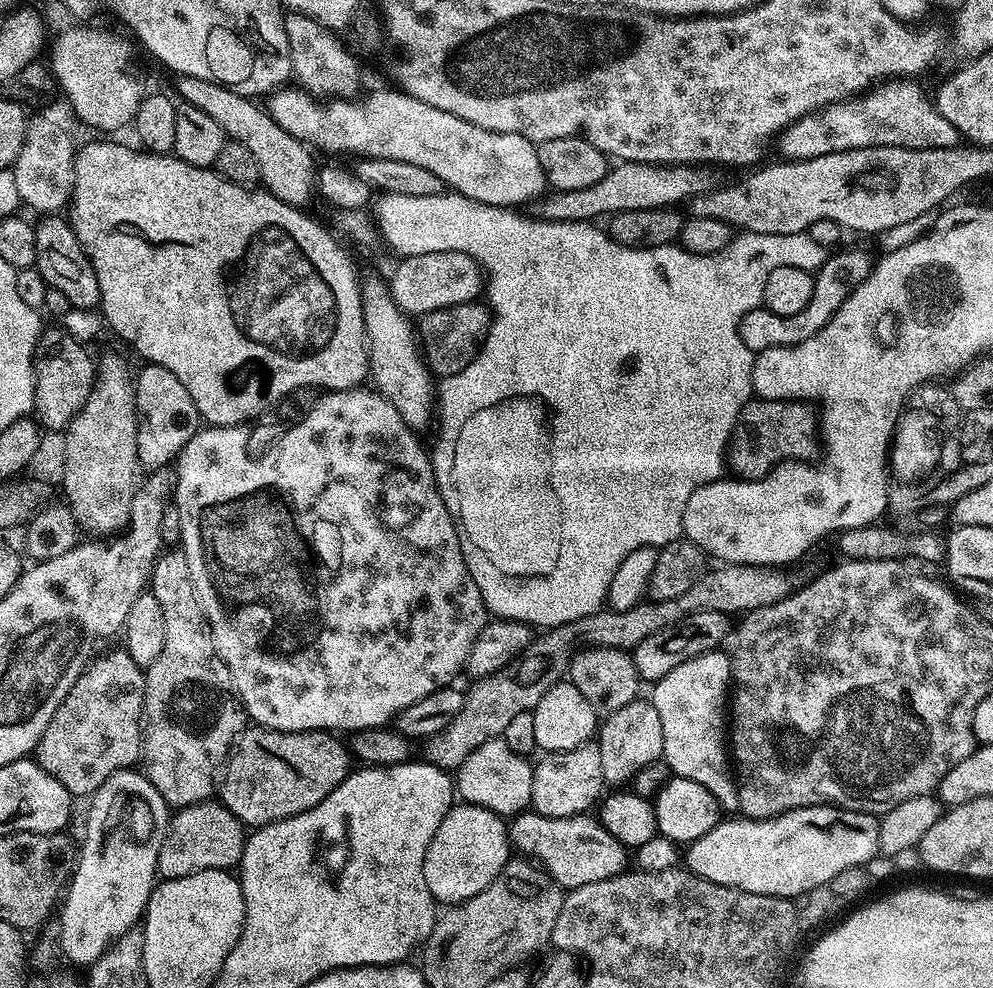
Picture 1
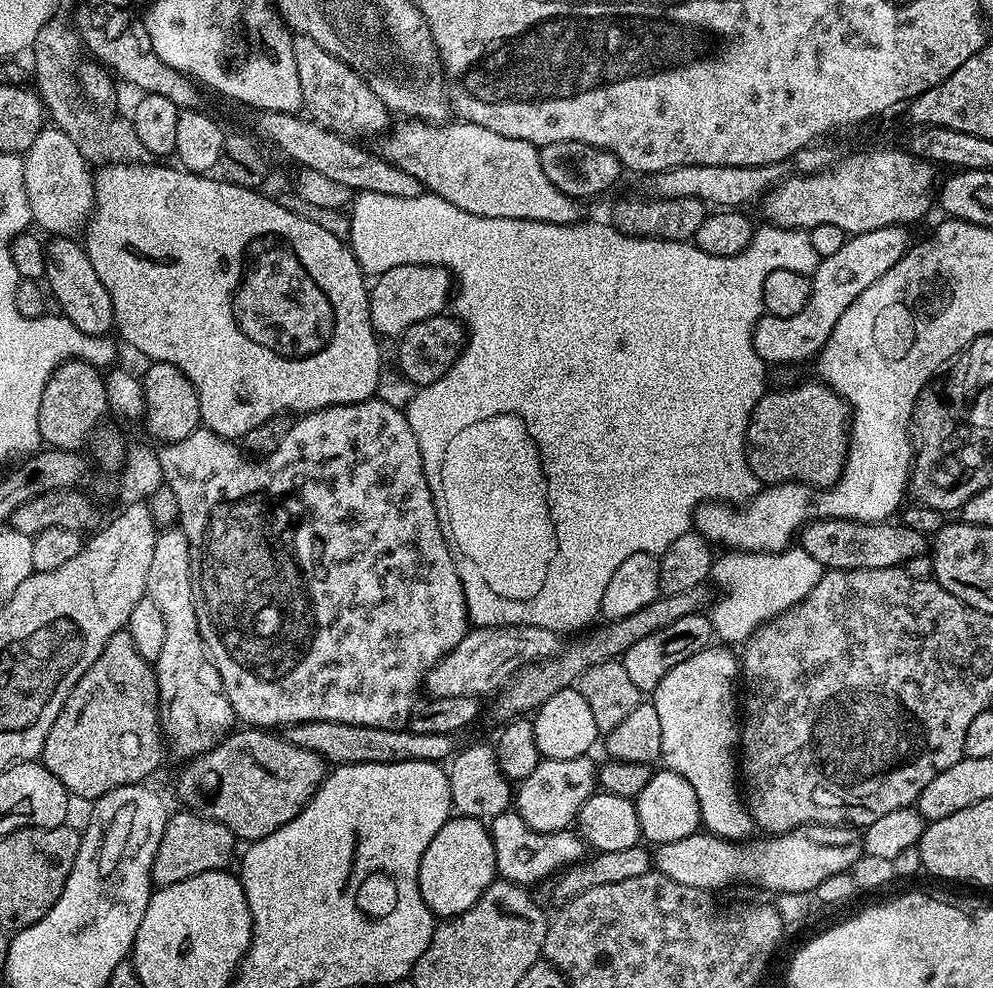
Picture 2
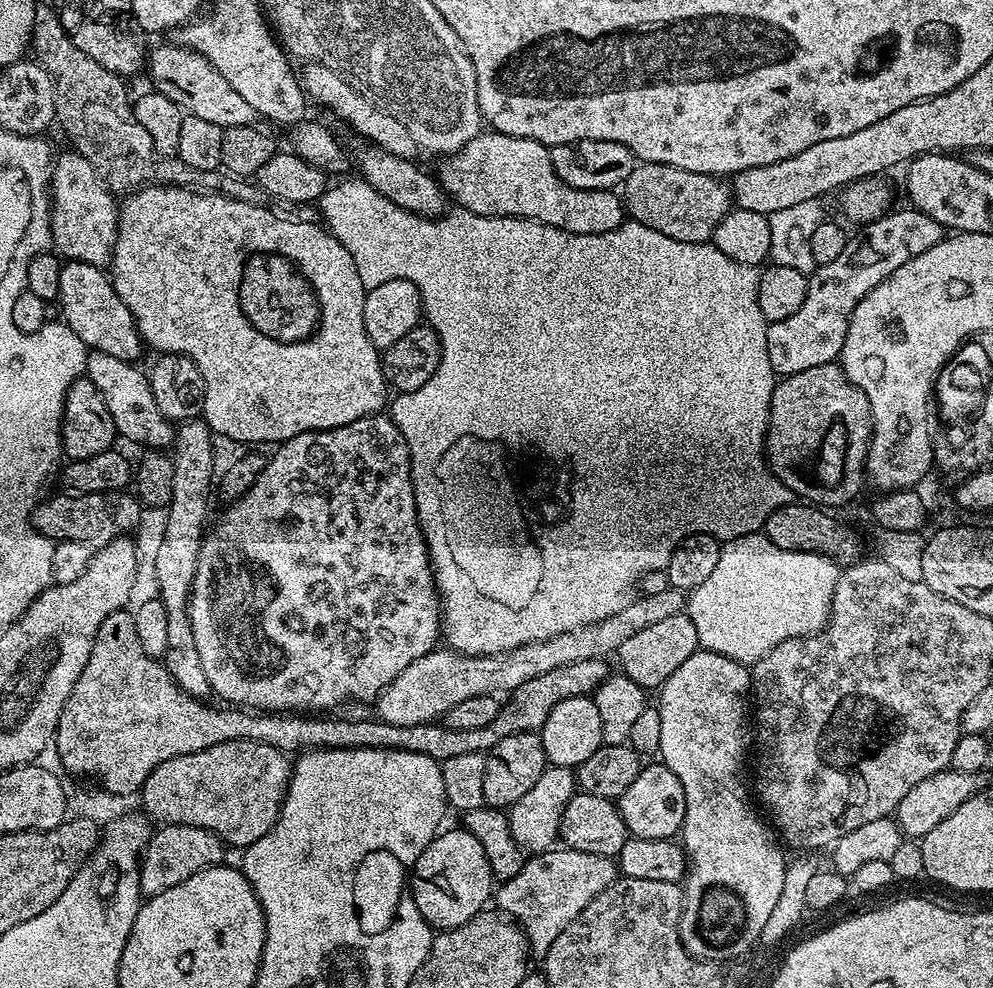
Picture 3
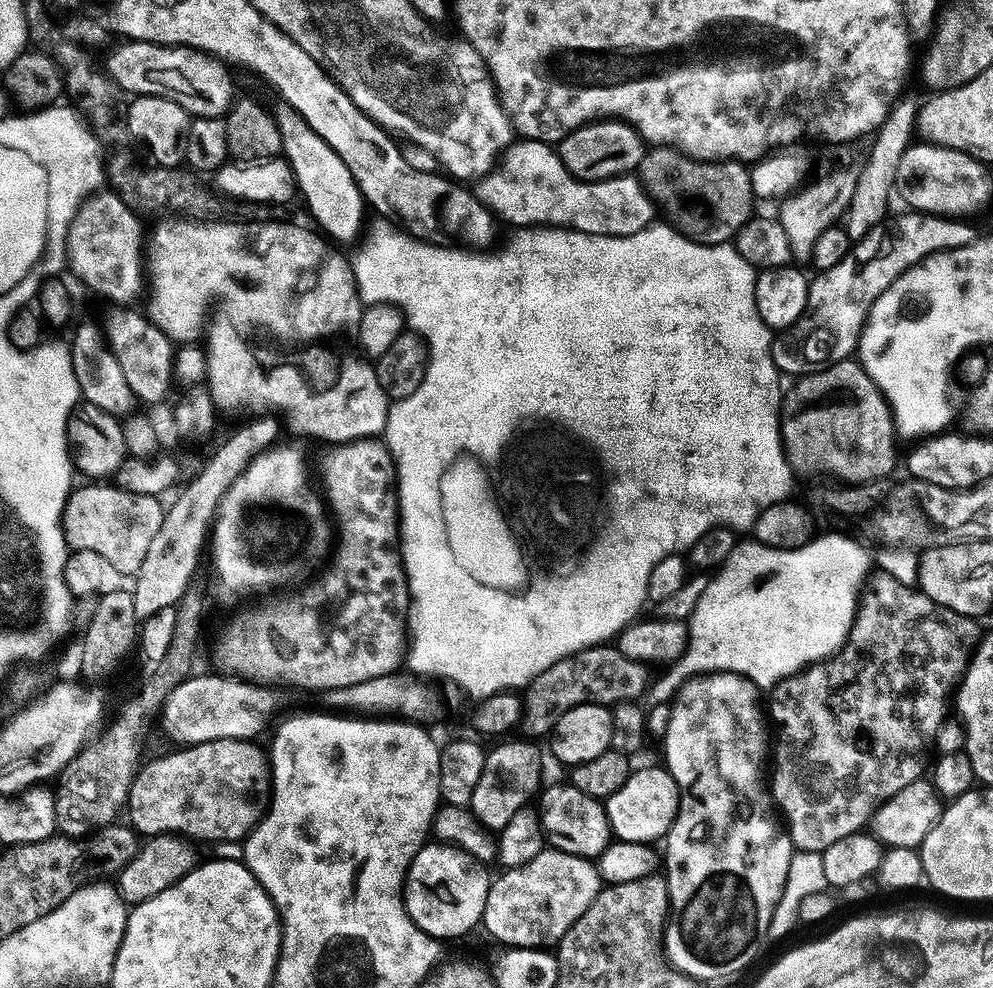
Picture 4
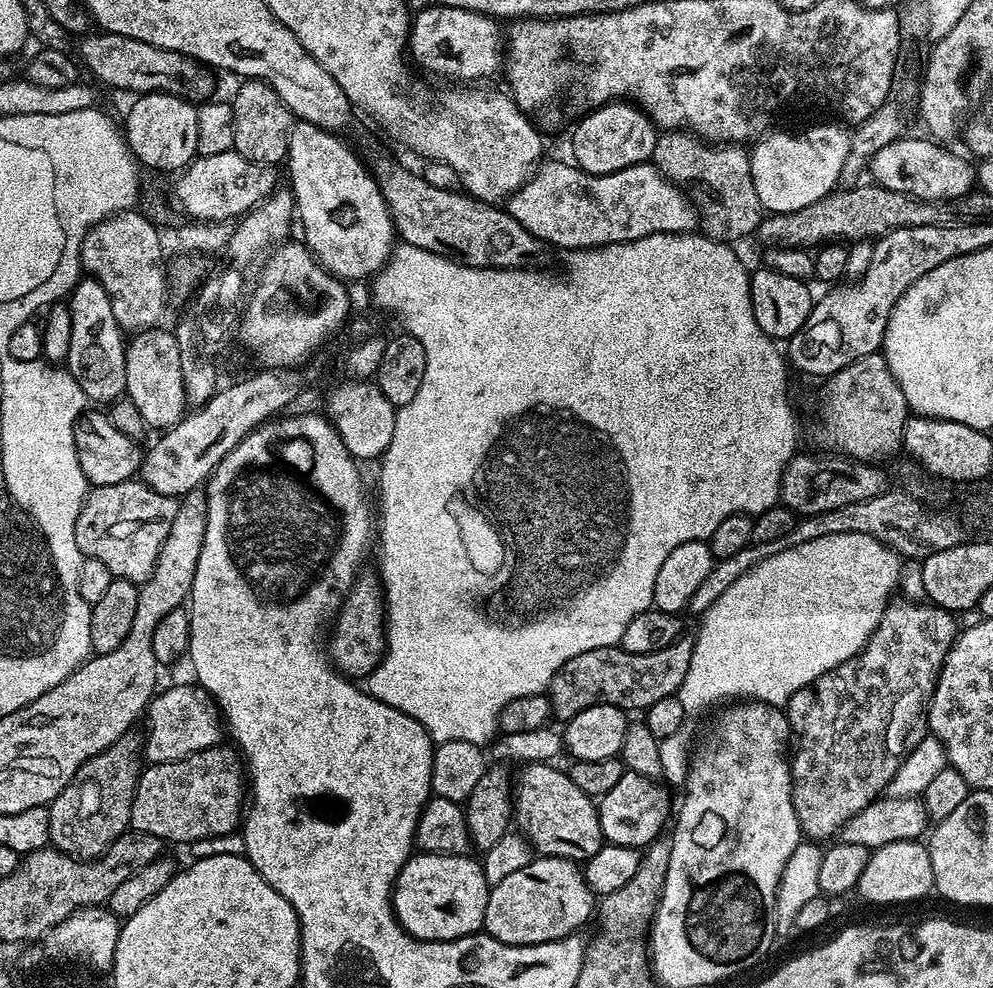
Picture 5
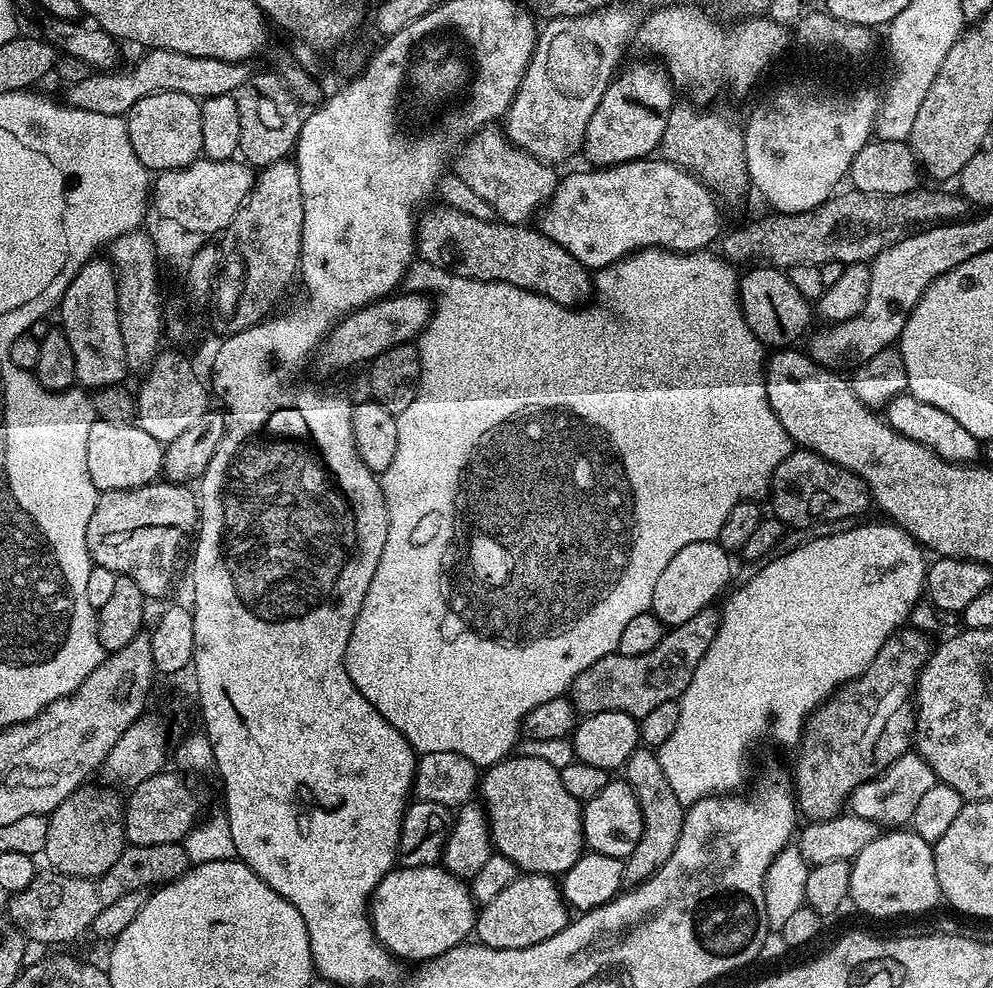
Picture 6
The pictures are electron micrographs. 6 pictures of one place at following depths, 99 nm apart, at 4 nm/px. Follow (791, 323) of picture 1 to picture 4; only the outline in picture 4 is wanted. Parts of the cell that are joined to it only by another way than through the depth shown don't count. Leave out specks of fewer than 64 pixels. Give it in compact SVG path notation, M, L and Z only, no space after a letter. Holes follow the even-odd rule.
M904 210L901 216L874 225L860 240L851 245L847 256L837 265L817 271L808 285L804 312L786 329L772 337L774 366L781 374L799 378L839 360L847 360L857 351L860 329L872 303L889 288L907 268L935 252L961 248L972 243L971 223L960 218L934 216L930 212Z

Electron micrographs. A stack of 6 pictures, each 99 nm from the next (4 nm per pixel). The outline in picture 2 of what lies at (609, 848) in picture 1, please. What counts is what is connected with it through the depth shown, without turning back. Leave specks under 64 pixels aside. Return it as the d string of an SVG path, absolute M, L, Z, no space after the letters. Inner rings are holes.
M515 810L498 814L488 824L488 832L494 842L496 870L501 880L510 880L521 886L533 886L547 876L555 877L586 856L586 841L572 830L563 832L539 832L522 822Z

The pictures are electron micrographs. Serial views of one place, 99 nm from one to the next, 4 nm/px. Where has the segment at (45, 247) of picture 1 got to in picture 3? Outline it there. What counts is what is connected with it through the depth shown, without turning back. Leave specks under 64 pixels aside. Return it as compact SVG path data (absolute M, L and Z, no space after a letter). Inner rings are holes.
M77 260L61 263L58 290L60 314L63 323L68 323L65 324L67 331L82 338L82 342L93 352L110 354L110 358L129 362L139 361L142 341L136 329L136 320L130 310L126 310L122 298L118 298L103 267Z

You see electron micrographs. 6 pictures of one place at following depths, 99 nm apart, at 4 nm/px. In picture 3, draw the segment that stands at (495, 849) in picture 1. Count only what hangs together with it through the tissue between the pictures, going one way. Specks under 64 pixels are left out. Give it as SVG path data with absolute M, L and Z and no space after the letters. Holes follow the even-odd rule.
M457 826L447 832L441 831L426 846L418 858L414 875L410 880L410 891L424 921L433 929L457 928L471 916L477 916L494 892L494 877L486 850L478 843L478 838L463 827Z

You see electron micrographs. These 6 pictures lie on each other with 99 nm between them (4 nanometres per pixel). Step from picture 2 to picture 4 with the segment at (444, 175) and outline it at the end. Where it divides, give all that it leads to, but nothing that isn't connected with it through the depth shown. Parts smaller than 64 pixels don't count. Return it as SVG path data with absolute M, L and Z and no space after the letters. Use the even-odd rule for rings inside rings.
M521 139L509 144L492 171L475 181L474 195L493 217L501 216L516 224L512 226L551 226L599 236L625 236L647 228L654 220L654 205L635 175L616 176L613 180L580 180L562 166L559 151L541 140Z

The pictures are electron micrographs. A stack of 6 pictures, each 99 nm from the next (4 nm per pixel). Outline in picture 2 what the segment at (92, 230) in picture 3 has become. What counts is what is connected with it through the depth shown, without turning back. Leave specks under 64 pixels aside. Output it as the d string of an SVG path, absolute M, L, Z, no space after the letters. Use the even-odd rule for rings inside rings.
M45 126L38 138L34 138L34 146L30 146L23 157L24 193L35 227L41 233L48 232L49 237L75 237L83 233L96 206L96 185L90 165L78 146L74 146L74 142L70 142L60 128Z

